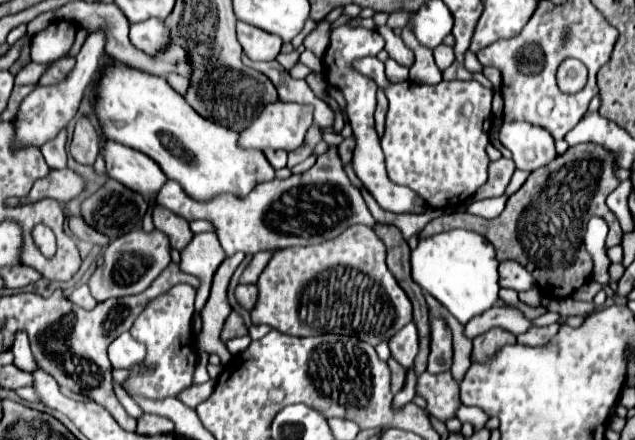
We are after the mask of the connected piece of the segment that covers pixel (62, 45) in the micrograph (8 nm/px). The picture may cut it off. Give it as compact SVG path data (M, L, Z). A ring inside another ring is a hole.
M53 21L47 29L33 35L31 59L35 63L47 63L67 55L75 41L75 33L77 25L73 27L69 21Z

